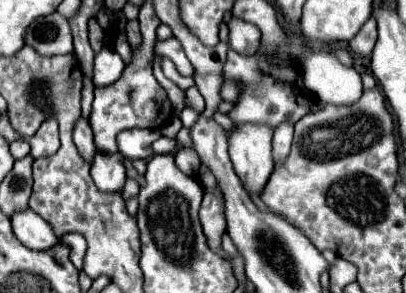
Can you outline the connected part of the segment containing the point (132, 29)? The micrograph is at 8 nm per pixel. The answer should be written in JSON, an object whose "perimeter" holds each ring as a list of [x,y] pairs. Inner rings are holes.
{"perimeter":[[[137,19],[128,21],[125,30],[129,45],[131,47],[138,46],[138,44],[142,41],[139,21]]]}

